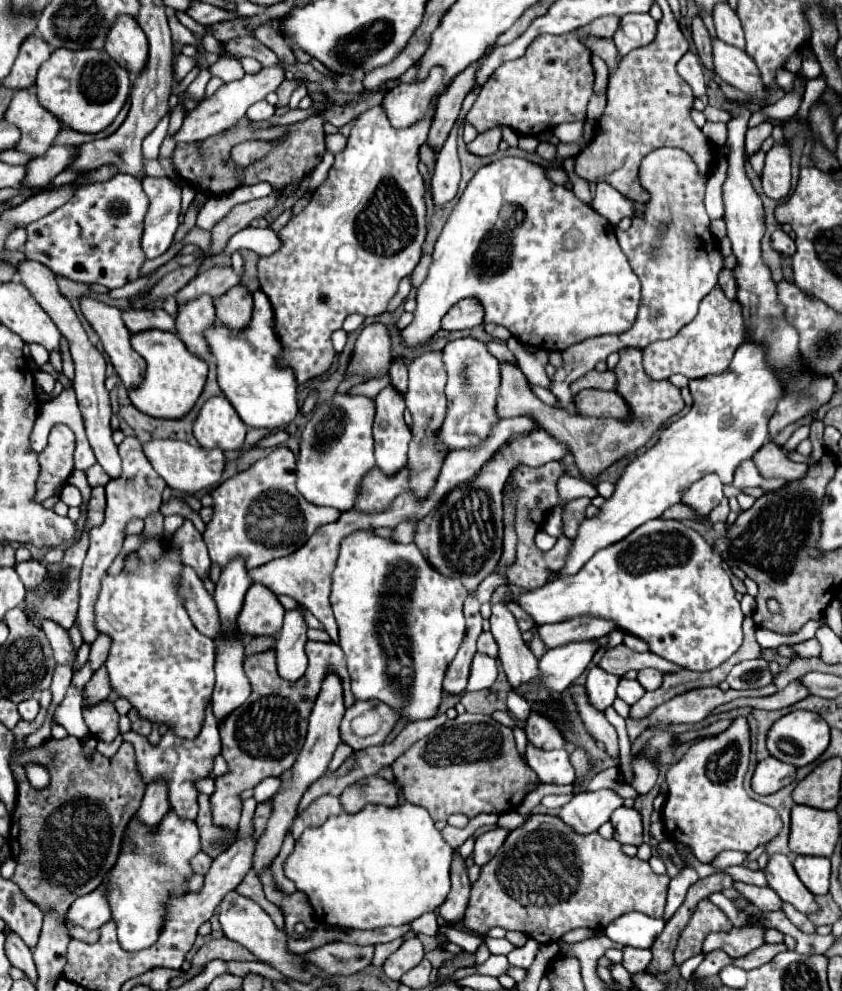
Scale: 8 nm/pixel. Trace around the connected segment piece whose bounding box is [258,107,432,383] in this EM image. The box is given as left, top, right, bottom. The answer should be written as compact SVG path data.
M380 107L364 111L354 121L346 149L336 153L328 181L312 195L308 207L278 231L284 245L274 255L260 257L260 289L268 295L274 309L274 331L284 347L282 363L294 369L298 383L306 383L330 369L334 359L330 335L342 327L346 315L378 315L386 311L398 291L400 279L418 265L426 237L424 181L418 171L418 147L426 143L430 123L432 115L428 113L414 127L392 129Z

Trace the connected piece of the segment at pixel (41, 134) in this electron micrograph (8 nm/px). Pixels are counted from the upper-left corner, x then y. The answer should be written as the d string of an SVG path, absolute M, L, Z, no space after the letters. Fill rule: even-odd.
M32 89L14 93L4 113L4 121L20 129L16 151L24 151L32 157L40 157L42 153L46 153L62 129L60 121L38 105L36 93Z

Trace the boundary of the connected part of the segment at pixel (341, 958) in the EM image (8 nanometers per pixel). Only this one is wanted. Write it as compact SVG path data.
M336 941L304 953L304 959L328 975L354 975L370 965L372 953L374 947L358 947Z

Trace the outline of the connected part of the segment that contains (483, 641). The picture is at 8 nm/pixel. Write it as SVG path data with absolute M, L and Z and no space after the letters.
M482 633L480 639L478 639L478 651L480 653L486 653L490 657L496 657L498 655L498 645L492 637L492 633Z

